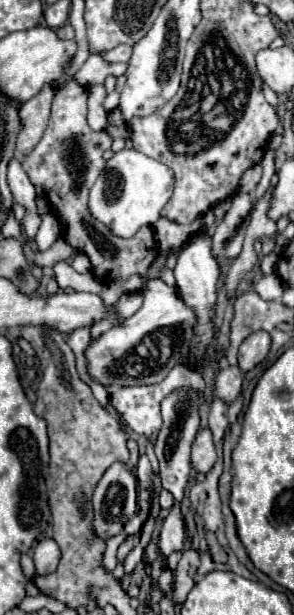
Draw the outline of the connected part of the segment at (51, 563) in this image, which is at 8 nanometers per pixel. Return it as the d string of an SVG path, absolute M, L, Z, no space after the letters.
M42 539L34 547L34 563L36 563L36 575L50 575L58 567L60 561L60 549L54 539Z

